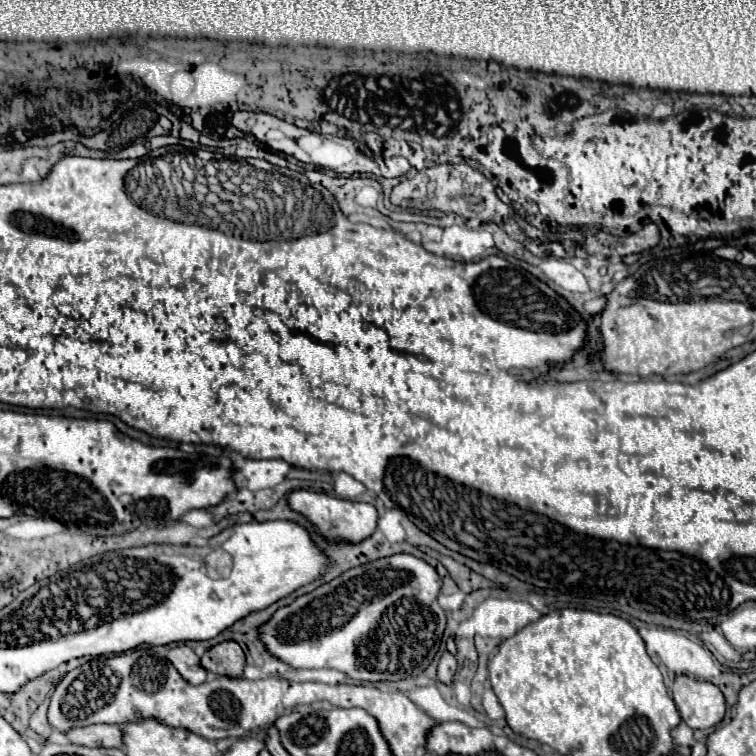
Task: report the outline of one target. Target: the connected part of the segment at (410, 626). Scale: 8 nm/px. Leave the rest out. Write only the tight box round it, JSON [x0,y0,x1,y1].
[258,555,446,681]

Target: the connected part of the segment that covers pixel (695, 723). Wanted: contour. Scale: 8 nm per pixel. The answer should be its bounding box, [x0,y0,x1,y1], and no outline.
[672,675,726,729]

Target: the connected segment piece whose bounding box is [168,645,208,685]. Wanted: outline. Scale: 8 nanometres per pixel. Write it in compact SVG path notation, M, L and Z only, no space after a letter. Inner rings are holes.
M178 645L168 651L168 661L178 669L178 673L192 685L204 683L208 671L200 665L200 659L188 645Z

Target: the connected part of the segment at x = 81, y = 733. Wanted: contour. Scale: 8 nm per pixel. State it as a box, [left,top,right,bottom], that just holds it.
[66,725,120,747]

